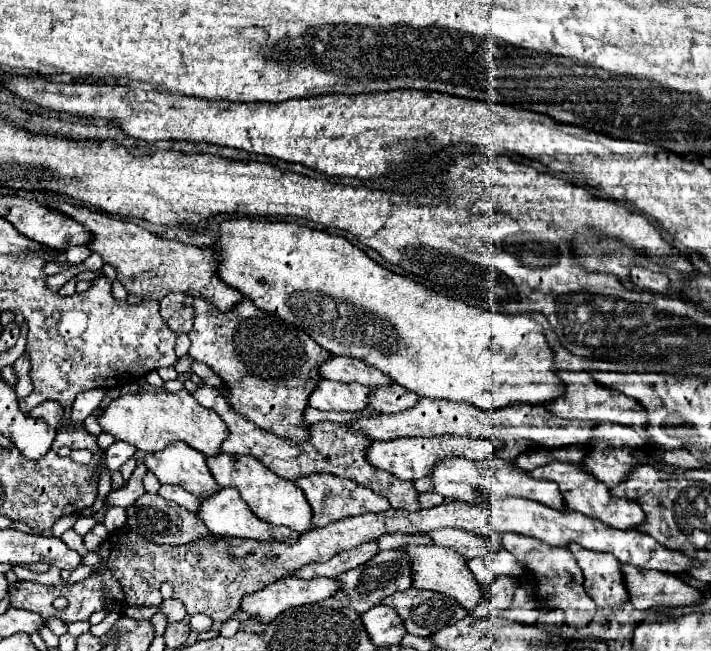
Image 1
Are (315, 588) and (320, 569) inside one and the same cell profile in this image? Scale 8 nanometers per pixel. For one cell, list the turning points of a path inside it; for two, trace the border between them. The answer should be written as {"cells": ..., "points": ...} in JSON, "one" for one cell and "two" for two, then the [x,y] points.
{"cells":"two","points":[[292,574],[294,577],[301,577],[302,579],[307,580],[315,579],[318,577],[338,578]]}

